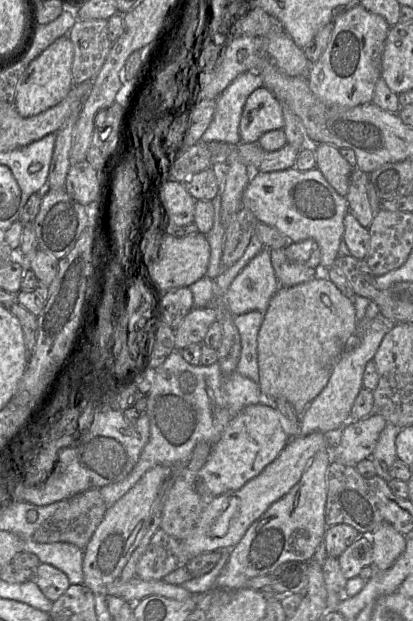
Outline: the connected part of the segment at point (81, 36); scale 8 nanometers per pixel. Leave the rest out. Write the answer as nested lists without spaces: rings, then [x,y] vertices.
[[[77,19],[68,33],[73,45],[73,86],[93,81],[105,63],[113,44],[108,38],[107,22]]]

